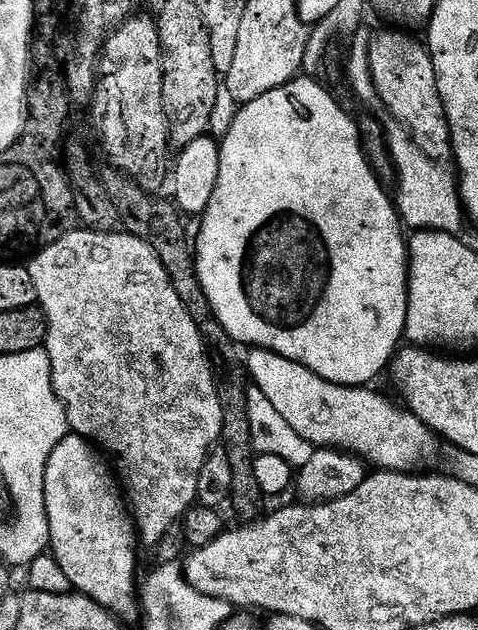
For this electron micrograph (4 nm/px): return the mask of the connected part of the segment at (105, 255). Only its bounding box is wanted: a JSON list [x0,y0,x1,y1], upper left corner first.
[28,227,222,547]

